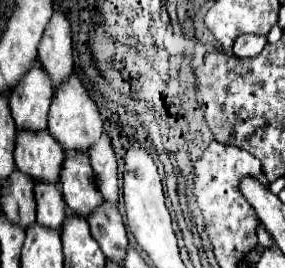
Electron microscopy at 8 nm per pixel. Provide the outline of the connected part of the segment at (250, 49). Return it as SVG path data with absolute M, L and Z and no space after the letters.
M246 34L246 36L240 36L236 42L234 42L234 54L236 56L256 56L264 44L266 44L266 36L258 36L258 34Z

